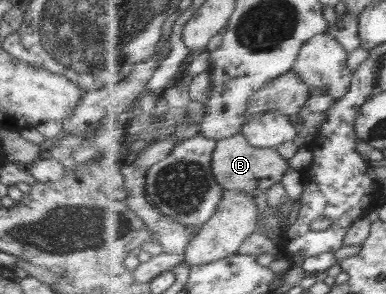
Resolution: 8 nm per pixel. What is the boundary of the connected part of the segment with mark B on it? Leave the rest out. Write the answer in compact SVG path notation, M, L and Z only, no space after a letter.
M244 133L221 140L213 159L215 176L226 191L247 191L256 198L265 194L276 183L282 183L284 176L291 168L290 160L285 158L277 147L253 146Z

